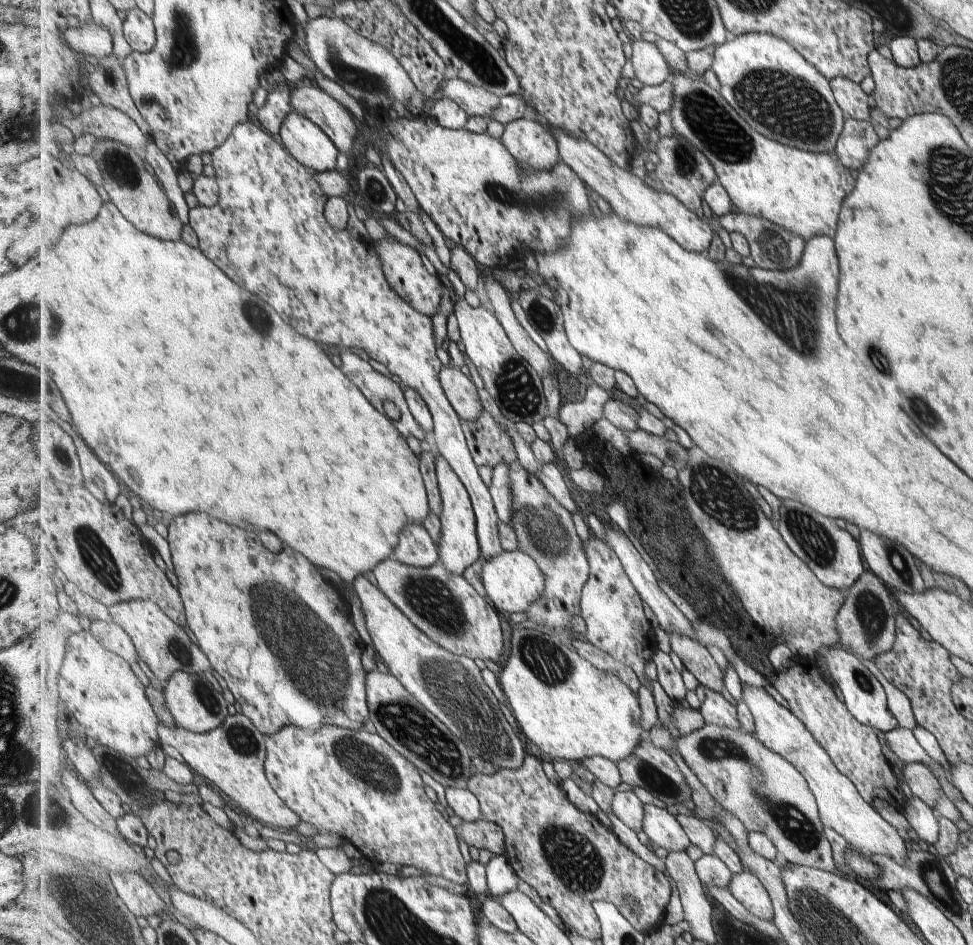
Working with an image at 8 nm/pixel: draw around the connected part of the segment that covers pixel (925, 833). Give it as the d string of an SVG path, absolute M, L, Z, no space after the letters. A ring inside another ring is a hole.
M911 796L911 798L905 799L905 806L903 806L902 815L909 823L909 826L913 828L919 843L921 844L935 844L937 840L937 822L935 822L935 816L931 814L931 810L927 808L924 802L921 802L919 798Z

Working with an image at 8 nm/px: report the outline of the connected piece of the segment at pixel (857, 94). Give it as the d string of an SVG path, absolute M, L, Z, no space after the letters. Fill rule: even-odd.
M845 76L834 78L831 83L835 98L848 118L871 122L869 96L863 92L859 83Z

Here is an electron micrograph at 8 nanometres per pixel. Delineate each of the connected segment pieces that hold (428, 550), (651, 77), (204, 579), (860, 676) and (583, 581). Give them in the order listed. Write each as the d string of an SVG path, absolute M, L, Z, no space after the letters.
M421 524L405 526L405 530L401 532L399 546L389 558L421 568L435 566L441 560L436 542Z
M641 38L637 39L631 47L634 76L643 85L660 85L672 77L673 68L667 62L664 54L661 54L657 44Z
M189 512L189 514L174 517L167 527L167 542L169 544L175 574L179 576L177 578L179 580L178 589L181 590L181 598L185 602L189 628L195 634L201 650L205 650L205 654L209 654L209 662L213 664L215 672L226 681L232 699L240 704L243 714L249 716L253 720L253 724L265 736L271 736L271 734L279 732L285 726L297 726L299 728L313 730L323 728L323 726L341 726L349 728L349 730L361 730L365 726L367 719L370 718L369 703L367 702L368 672L365 670L363 662L361 662L361 656L363 656L366 645L361 640L361 636L359 636L359 632L357 632L357 628L355 628L355 624L353 624L353 620L351 619L350 602L339 592L338 583L332 581L331 575L327 574L325 570L321 570L318 566L315 566L304 554L293 550L291 546L285 546L283 552L275 554L275 552L267 550L261 544L259 536L255 532L243 530L239 526L231 526L231 524L221 522L221 520L217 520L217 518L213 518L213 516L205 514L205 512Z
M843 646L827 648L819 656L825 662L826 668L823 675L826 678L828 676L828 681L836 687L839 695L843 696L844 703L859 722L871 726L875 730L881 730L881 732L887 732L897 727L895 718L893 718L893 715L887 708L885 692L881 682L877 680L877 676L857 656L851 654Z
M518 465L509 474L511 490L513 490L513 529L518 538L518 548L535 558L545 574L545 590L543 596L529 606L525 613L530 622L547 626L557 632L555 635L567 644L573 646L573 616L582 614L582 592L590 579L590 564L583 542L577 534L577 518L569 512L549 492L549 489L535 474L529 474L525 468Z

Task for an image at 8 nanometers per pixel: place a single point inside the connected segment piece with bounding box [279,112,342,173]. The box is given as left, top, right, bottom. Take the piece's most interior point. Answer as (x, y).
(310, 145)

